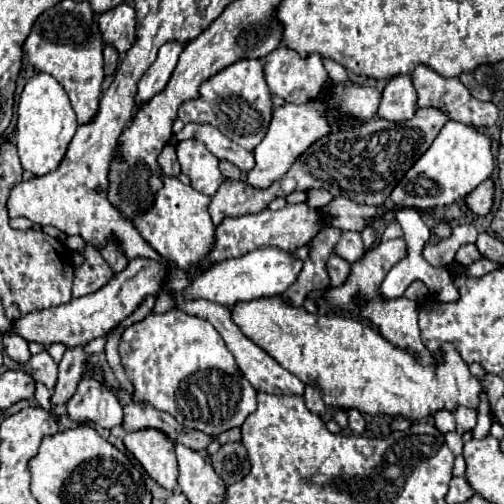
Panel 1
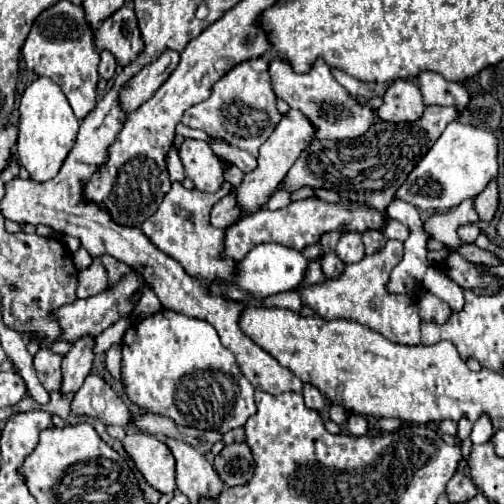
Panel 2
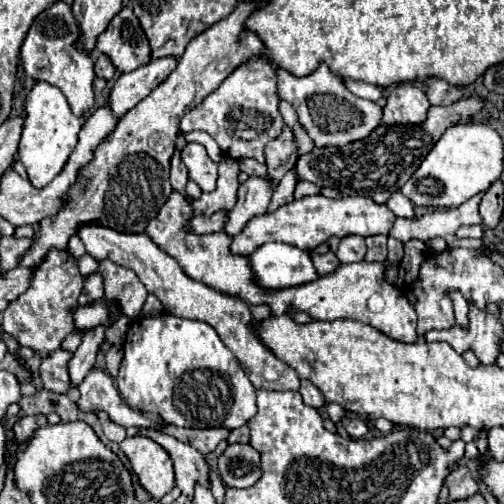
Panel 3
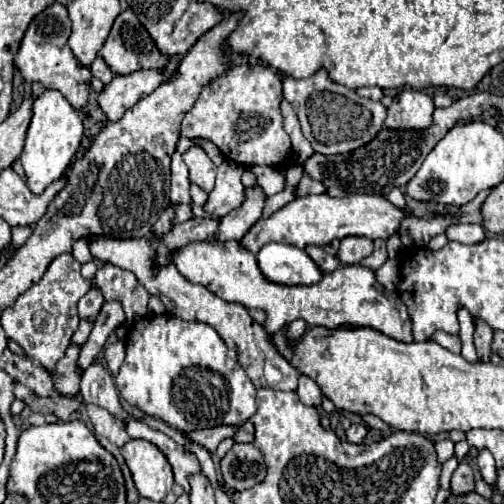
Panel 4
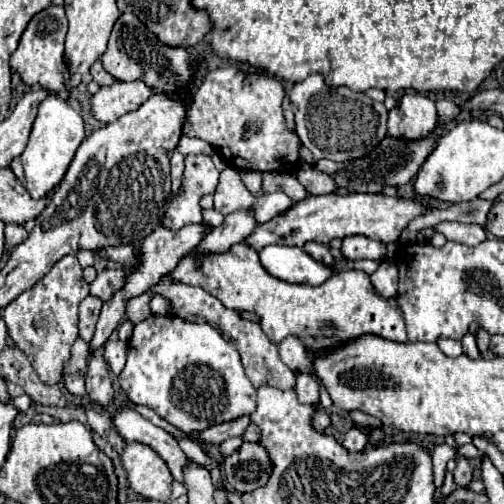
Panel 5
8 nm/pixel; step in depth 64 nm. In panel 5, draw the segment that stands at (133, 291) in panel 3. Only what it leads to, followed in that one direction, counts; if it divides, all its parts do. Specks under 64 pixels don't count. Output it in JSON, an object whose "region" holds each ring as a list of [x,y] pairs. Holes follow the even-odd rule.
{"region":[[[102,270],[98,276],[96,276],[96,280],[90,284],[90,294],[92,296],[96,296],[96,298],[100,298],[102,302],[106,302],[116,290],[120,290],[122,288],[122,284],[124,284],[124,272],[122,270]],[[140,294],[132,298],[132,324],[138,324],[150,316],[150,294]]]}

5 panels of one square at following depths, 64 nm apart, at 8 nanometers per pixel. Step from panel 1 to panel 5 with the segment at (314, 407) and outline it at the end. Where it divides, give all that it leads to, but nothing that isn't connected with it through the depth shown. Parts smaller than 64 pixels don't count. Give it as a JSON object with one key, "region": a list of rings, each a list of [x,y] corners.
{"region":[[[298,374],[294,390],[296,390],[298,400],[302,404],[310,404],[310,406],[316,406],[318,404],[318,384],[308,374]]]}

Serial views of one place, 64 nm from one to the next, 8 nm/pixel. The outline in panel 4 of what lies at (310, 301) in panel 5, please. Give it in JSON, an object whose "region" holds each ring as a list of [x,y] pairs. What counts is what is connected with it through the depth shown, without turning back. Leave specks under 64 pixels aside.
{"region":[[[194,242],[186,248],[172,254],[172,262],[176,264],[178,272],[192,284],[202,284],[216,296],[226,302],[242,304],[244,308],[258,308],[266,312],[264,330],[268,336],[274,336],[294,320],[304,320],[308,328],[328,328],[336,330],[342,326],[352,328],[374,328],[388,338],[410,342],[410,320],[404,308],[404,302],[398,294],[386,292],[374,278],[370,268],[362,266],[340,266],[338,270],[326,274],[320,284],[312,286],[286,286],[270,282],[262,270],[258,268],[256,256],[248,252],[244,246],[236,242],[216,244],[216,242]]]}

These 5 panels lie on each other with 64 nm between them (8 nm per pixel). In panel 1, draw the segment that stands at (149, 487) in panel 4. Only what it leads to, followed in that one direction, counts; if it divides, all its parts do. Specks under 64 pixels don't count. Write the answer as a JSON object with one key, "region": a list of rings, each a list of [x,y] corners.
{"region":[[[150,428],[128,432],[124,436],[124,446],[128,452],[134,454],[134,458],[142,464],[142,468],[156,484],[160,484],[166,490],[176,488],[178,466],[174,446],[168,440],[168,436]]]}

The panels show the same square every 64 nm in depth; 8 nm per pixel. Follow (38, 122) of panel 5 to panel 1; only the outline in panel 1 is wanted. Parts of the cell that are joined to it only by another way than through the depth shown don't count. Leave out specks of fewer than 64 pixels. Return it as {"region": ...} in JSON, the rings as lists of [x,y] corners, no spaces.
{"region":[[[36,74],[28,80],[28,84],[22,90],[20,102],[18,102],[18,126],[16,126],[16,146],[18,156],[24,170],[30,170],[34,176],[46,176],[54,172],[66,150],[76,134],[78,122],[76,114],[70,106],[68,94],[58,84],[56,78],[48,74]]]}

